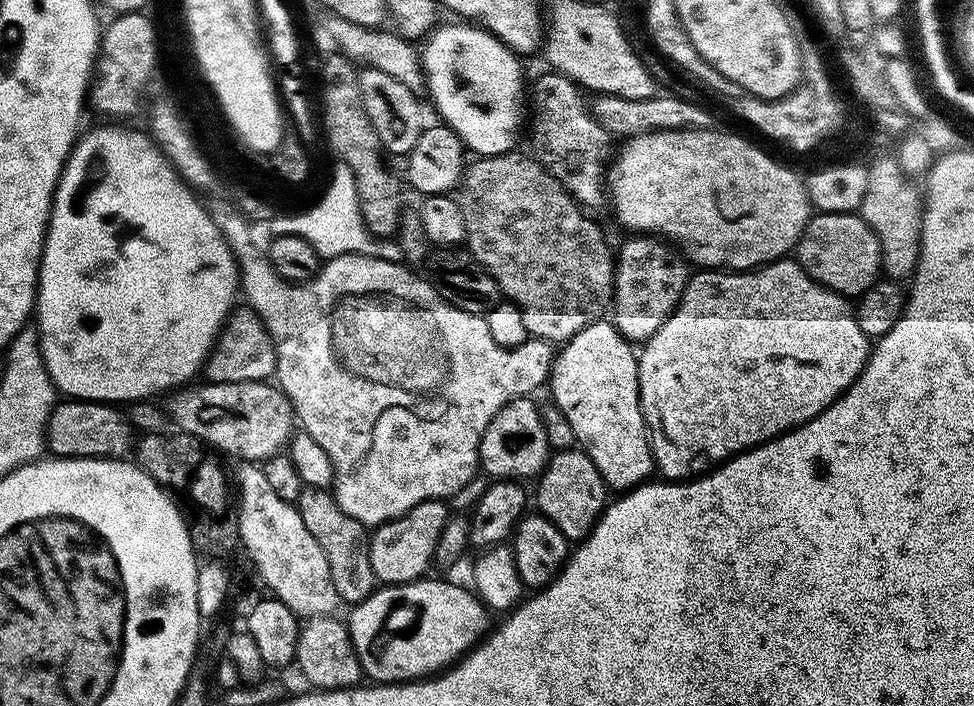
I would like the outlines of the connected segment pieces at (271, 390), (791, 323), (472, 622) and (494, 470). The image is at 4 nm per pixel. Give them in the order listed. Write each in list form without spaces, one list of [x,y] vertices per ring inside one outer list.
[[[268,380],[222,382],[221,384],[196,383],[181,386],[167,397],[169,398],[168,404],[166,403],[168,419],[179,431],[198,438],[200,443],[209,449],[217,448],[228,456],[237,456],[235,459],[240,462],[263,462],[272,456],[281,455],[287,449],[294,435],[294,413],[286,394],[275,383]]]
[[[795,259],[773,260],[771,264],[746,272],[697,271],[684,287],[680,305],[672,311],[670,318],[666,318],[666,322],[650,339],[643,341],[638,352],[640,409],[648,427],[648,440],[652,444],[655,471],[665,480],[691,480],[711,472],[713,468],[723,464],[725,460],[740,455],[741,452],[759,448],[761,444],[767,444],[769,440],[775,440],[793,428],[801,428],[818,413],[830,407],[856,381],[858,374],[864,369],[865,362],[868,361],[869,351],[870,337],[862,334],[862,326],[858,326],[849,297],[840,296],[814,282],[814,278],[810,278],[810,274],[806,274],[806,270],[802,270],[802,266],[796,263]]]
[[[421,578],[410,582],[409,584],[390,584],[387,586],[377,587],[375,592],[370,593],[360,604],[351,605],[348,618],[346,617],[346,625],[349,638],[352,640],[352,649],[360,663],[361,670],[365,677],[370,678],[369,681],[378,684],[407,684],[409,680],[423,680],[427,677],[437,675],[446,668],[451,668],[461,656],[467,656],[490,631],[490,623],[488,624],[489,609],[483,600],[476,595],[475,591],[463,588],[460,584],[451,584],[448,580],[428,580],[429,578]]]
[[[519,396],[517,400],[506,402],[506,406],[502,406],[502,410],[498,410],[498,414],[494,414],[494,418],[490,422],[490,426],[486,426],[486,430],[480,439],[480,462],[479,467],[484,468],[496,480],[511,480],[513,482],[528,482],[528,479],[539,477],[544,470],[545,464],[548,463],[550,457],[550,447],[548,445],[546,426],[541,416],[541,405],[535,404],[535,399],[527,396]]]

